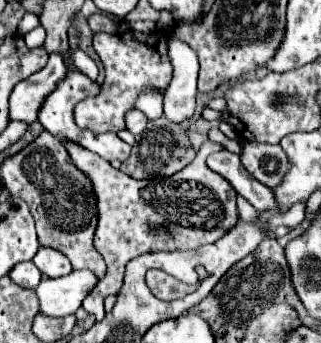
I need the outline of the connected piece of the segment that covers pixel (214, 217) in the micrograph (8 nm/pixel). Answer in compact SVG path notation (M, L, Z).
M64 141L64 147L72 163L92 181L98 205L94 247L104 257L108 271L82 303L84 311L92 313L96 321L104 319L104 299L120 291L124 265L130 259L154 251L194 251L220 239L230 227L234 227L234 221L238 221L234 187L206 165L206 157L222 149L212 141L206 141L200 147L196 159L188 167L158 181L138 181L128 177L120 169L114 169L106 159L82 149L82 145L74 145L72 141Z

